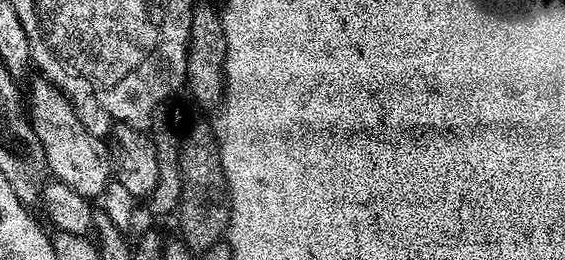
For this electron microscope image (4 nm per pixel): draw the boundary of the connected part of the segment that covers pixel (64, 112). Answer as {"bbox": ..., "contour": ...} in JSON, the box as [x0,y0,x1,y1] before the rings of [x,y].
{"bbox":[27,76,115,199],"contour":[[[37,76],[29,86],[29,94],[27,90],[27,117],[43,148],[48,173],[56,181],[67,184],[67,188],[79,192],[79,196],[100,199],[115,174],[111,150],[104,137],[92,134],[83,120],[79,120],[68,94],[48,78]]]}

